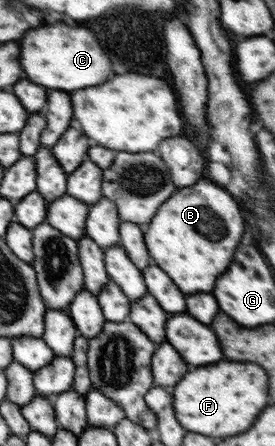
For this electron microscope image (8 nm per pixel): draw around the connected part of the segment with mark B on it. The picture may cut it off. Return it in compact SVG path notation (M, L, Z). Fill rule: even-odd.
M198 180L194 186L181 188L165 202L164 210L156 214L156 222L144 229L144 240L151 260L176 282L184 294L212 292L216 278L226 272L234 260L236 246L244 234L244 220L238 204L232 196L228 196L226 188L222 192L222 188L210 180ZM212 206L232 206L232 212L228 212L226 218L230 220L226 222L228 234L220 242L212 242Z

